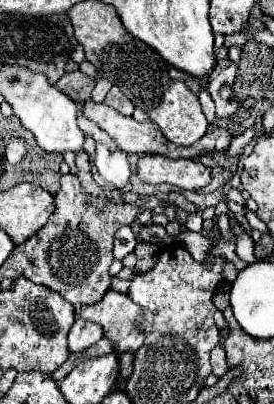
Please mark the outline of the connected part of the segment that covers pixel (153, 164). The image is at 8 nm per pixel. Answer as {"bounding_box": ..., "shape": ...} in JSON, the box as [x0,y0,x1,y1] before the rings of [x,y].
{"bounding_box":[137,154,211,190],"shape":[[[143,154],[137,176],[147,184],[173,184],[183,190],[199,190],[211,182],[209,170],[197,160],[173,160],[161,154]]]}

